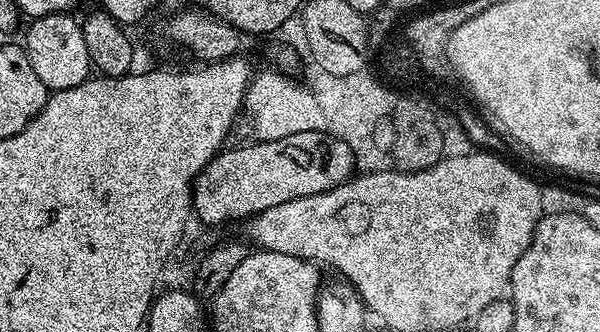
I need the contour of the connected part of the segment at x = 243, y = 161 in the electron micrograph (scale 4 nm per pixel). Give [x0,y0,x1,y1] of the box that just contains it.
[192,130,356,224]

